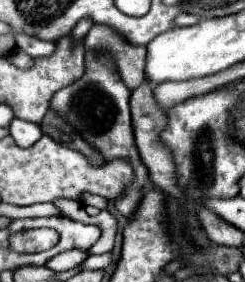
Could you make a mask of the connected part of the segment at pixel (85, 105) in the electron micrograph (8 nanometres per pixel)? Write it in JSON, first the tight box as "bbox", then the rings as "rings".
{"bbox":[51,53,149,219],"rings":[[[87,53],[83,79],[59,91],[55,99],[51,101],[51,109],[55,109],[61,117],[65,117],[81,133],[85,141],[89,141],[93,147],[97,147],[103,153],[105,159],[127,157],[131,159],[131,163],[135,163],[135,187],[131,187],[131,191],[127,191],[127,195],[119,203],[113,203],[121,215],[125,215],[127,219],[133,219],[143,199],[143,189],[149,181],[149,171],[143,165],[135,145],[131,113],[129,113],[129,97],[131,97],[131,91],[125,87],[125,83],[121,81],[113,65],[107,63],[107,59],[97,57],[95,53]]]}

